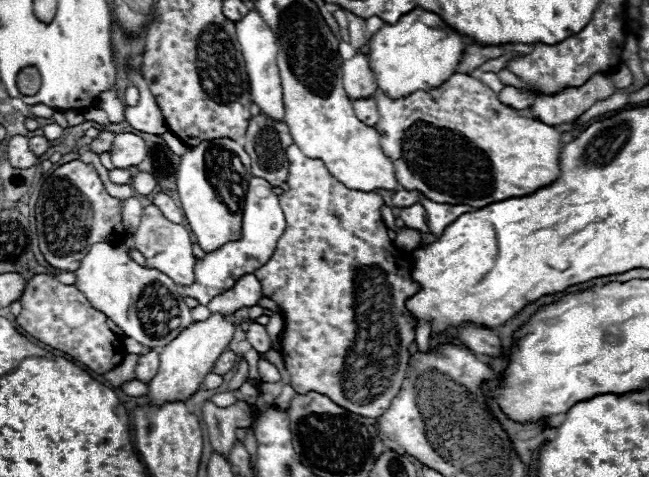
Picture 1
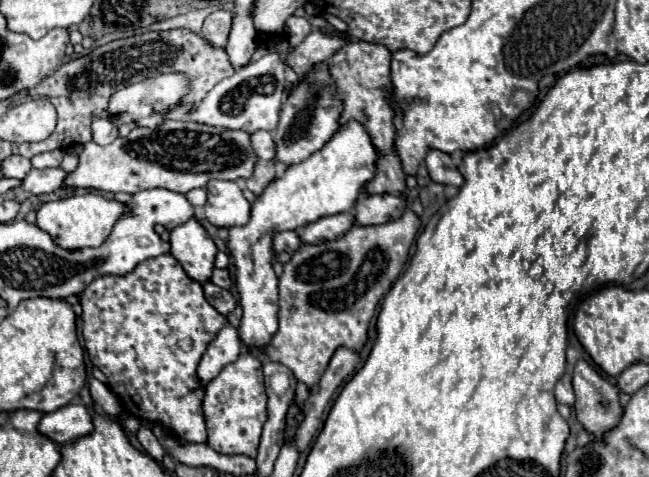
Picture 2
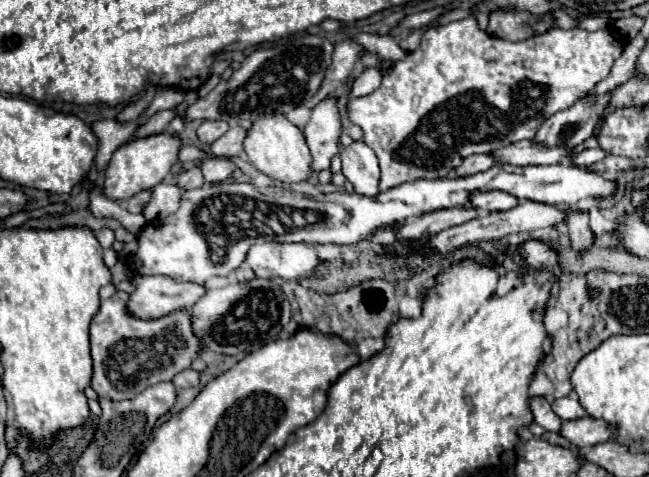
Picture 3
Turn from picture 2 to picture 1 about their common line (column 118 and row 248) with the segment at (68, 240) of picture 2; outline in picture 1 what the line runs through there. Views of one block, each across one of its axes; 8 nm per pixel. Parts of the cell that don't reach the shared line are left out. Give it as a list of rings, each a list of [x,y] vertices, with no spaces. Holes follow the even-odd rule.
[[[204,140],[198,146],[192,146],[182,154],[180,168],[176,170],[176,186],[184,216],[188,218],[190,230],[196,236],[196,242],[204,252],[214,252],[230,240],[242,236],[242,210],[244,198],[248,192],[250,156],[244,146],[236,140]]]

